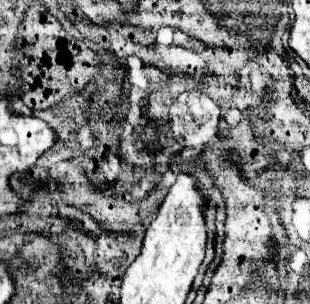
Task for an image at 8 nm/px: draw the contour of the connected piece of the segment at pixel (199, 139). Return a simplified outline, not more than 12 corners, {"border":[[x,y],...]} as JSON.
{"border":[[201,91],[171,105],[171,135],[183,147],[217,139],[221,107]]}

